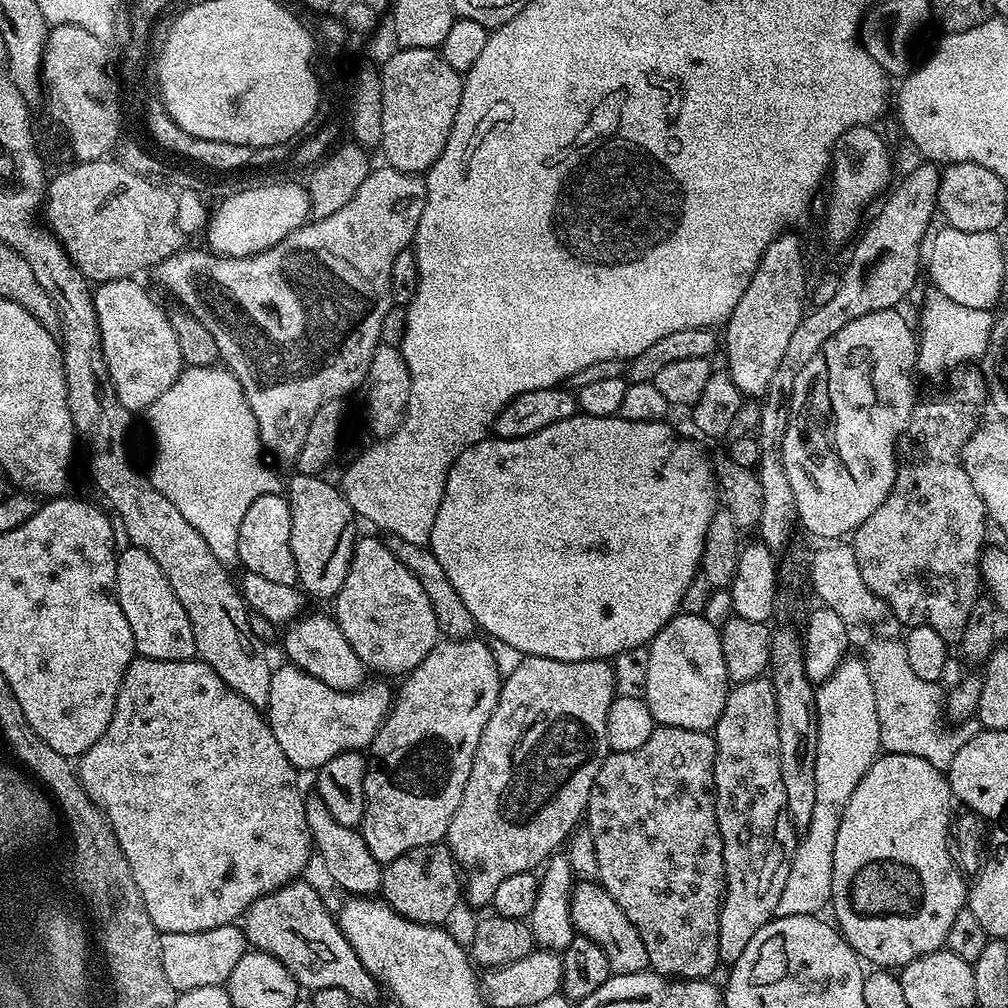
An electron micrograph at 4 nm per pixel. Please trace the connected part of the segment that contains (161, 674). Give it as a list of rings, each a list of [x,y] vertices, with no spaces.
[[[140,656],[133,659],[132,665],[126,670],[126,674],[120,683],[120,693],[116,699],[114,706],[114,714],[110,718],[110,722],[106,726],[106,730],[102,734],[102,738],[98,738],[98,742],[94,742],[94,746],[90,746],[90,750],[86,750],[83,756],[78,760],[78,771],[80,774],[80,781],[86,790],[86,794],[90,794],[90,798],[97,806],[102,809],[104,816],[110,822],[111,827],[118,830],[120,842],[124,844],[124,850],[128,852],[128,858],[132,862],[136,880],[142,888],[143,902],[146,906],[147,912],[151,916],[151,921],[154,922],[157,929],[161,933],[192,933],[201,932],[202,930],[217,928],[220,925],[226,925],[237,921],[258,898],[272,893],[274,889],[281,888],[284,884],[289,884],[292,880],[297,879],[303,872],[301,872],[308,864],[308,852],[310,856],[310,837],[308,835],[308,823],[306,822],[306,810],[304,809],[304,801],[306,799],[305,793],[300,793],[300,788],[296,785],[296,776],[298,776],[298,769],[290,762],[290,758],[286,758],[286,754],[282,754],[282,746],[278,746],[278,738],[274,738],[272,727],[269,726],[267,719],[262,715],[261,709],[251,704],[240,693],[236,693],[234,689],[226,684],[218,676],[211,666],[205,664],[199,658],[190,660],[152,660],[149,656]]]

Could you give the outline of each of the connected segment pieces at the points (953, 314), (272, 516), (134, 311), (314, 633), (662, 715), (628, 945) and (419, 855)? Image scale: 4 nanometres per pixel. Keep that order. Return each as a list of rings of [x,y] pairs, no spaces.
[[[937,290],[930,292],[924,300],[924,309],[920,312],[920,328],[918,324],[916,367],[919,375],[940,376],[951,368],[971,365],[968,364],[971,360],[979,361],[988,352],[994,323],[993,313],[986,309],[970,309],[958,305]]]
[[[268,492],[254,502],[250,502],[250,510],[242,517],[242,526],[238,530],[239,563],[247,571],[267,578],[270,582],[282,582],[295,585],[298,577],[294,550],[290,550],[290,506],[283,495]]]
[[[135,279],[111,280],[95,289],[96,313],[100,327],[100,341],[104,351],[104,361],[112,379],[118,402],[133,414],[143,413],[180,377],[184,359],[178,350],[178,334],[169,313],[156,305],[156,300]]]
[[[328,615],[312,616],[309,620],[303,620],[293,623],[284,636],[284,652],[292,659],[289,661],[306,674],[318,678],[318,682],[326,682],[326,686],[339,692],[354,692],[361,687],[366,680],[365,666],[358,654],[354,654],[354,646],[346,642],[346,634],[342,634],[335,619]]]
[[[677,614],[650,641],[647,652],[648,669],[644,672],[642,699],[657,725],[699,732],[715,729],[730,691],[720,629],[710,626],[702,614]]]
[[[579,881],[572,891],[571,920],[573,929],[591,939],[605,952],[613,975],[643,972],[648,968],[649,955],[641,935],[630,922],[621,907],[614,902],[598,882]]]
[[[447,843],[427,844],[383,865],[380,892],[384,903],[399,916],[416,924],[440,926],[462,900],[462,872]]]

